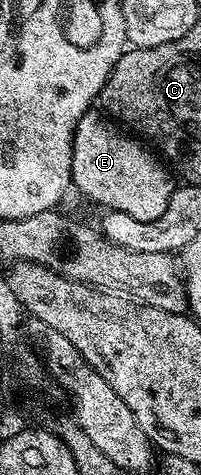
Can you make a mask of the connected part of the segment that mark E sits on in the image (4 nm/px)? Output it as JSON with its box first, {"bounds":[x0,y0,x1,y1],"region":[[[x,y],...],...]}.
{"bounds":[72,110,176,222],"region":[[[99,110],[84,113],[72,140],[73,186],[107,210],[128,213],[140,222],[154,221],[163,214],[176,188],[173,174],[147,144],[122,132],[117,122]]]}

